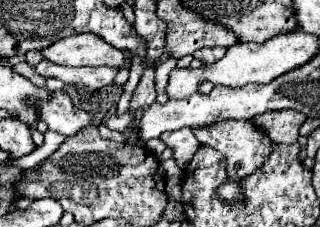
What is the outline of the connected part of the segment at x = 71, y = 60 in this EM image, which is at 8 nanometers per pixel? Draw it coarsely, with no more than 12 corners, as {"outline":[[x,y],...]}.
{"outline":[[80,33],[42,49],[66,67],[118,65],[122,53],[94,33]]}

